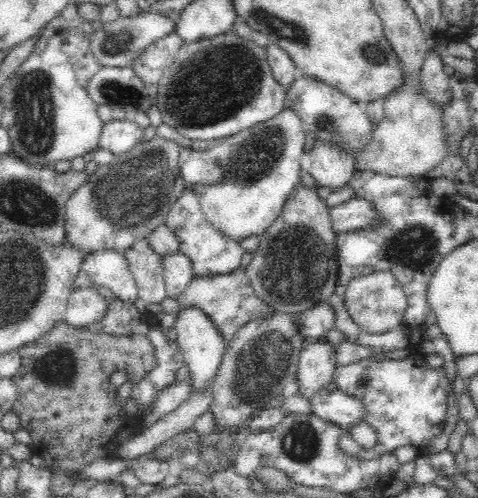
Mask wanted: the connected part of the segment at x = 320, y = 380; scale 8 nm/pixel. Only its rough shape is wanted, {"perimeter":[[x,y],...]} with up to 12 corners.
{"perimeter":[[320,337],[299,356],[298,393],[310,396],[333,378],[337,344]]}

